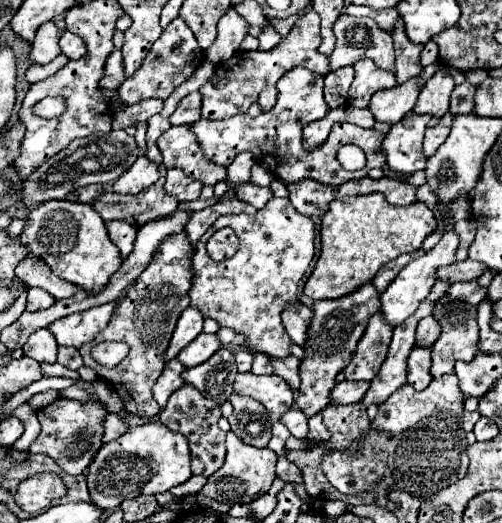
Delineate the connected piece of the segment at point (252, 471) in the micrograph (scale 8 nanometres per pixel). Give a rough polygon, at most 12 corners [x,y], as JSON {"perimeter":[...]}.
{"perimeter":[[226,433],[226,461],[194,497],[250,503],[276,479],[278,455]]}

